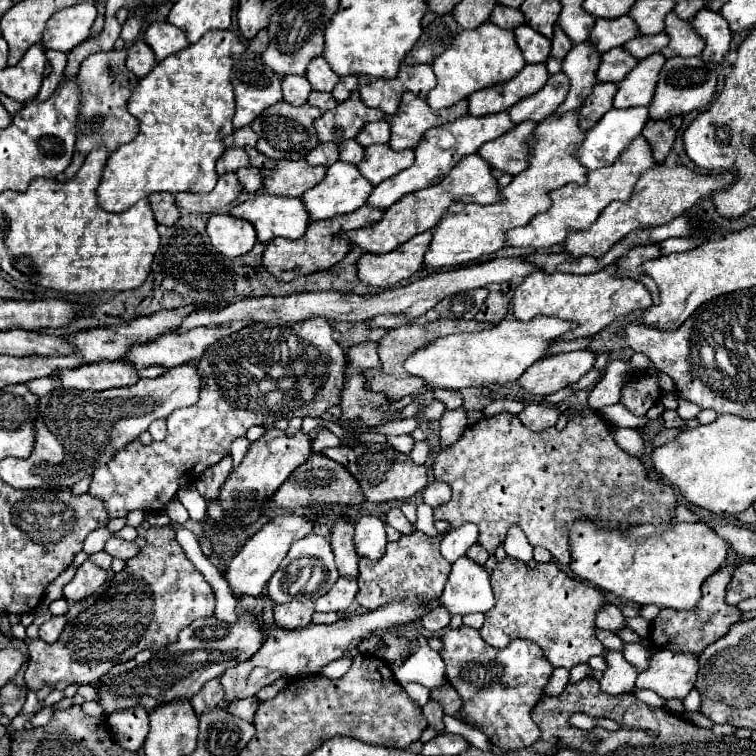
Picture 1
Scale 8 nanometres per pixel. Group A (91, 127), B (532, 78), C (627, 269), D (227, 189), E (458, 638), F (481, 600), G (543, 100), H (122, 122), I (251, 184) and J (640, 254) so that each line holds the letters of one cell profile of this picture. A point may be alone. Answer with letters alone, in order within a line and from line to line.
A H
B
C J
D
E
F
G
I

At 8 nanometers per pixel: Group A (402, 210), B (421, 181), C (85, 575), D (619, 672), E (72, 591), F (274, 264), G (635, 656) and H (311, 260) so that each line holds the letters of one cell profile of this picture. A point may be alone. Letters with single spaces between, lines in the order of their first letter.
A
B
C E
D
F H
G

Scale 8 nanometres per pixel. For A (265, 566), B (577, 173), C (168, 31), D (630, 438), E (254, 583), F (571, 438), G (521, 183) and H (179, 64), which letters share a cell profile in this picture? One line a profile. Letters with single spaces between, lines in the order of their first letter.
A E
B G
C
D
F
H

